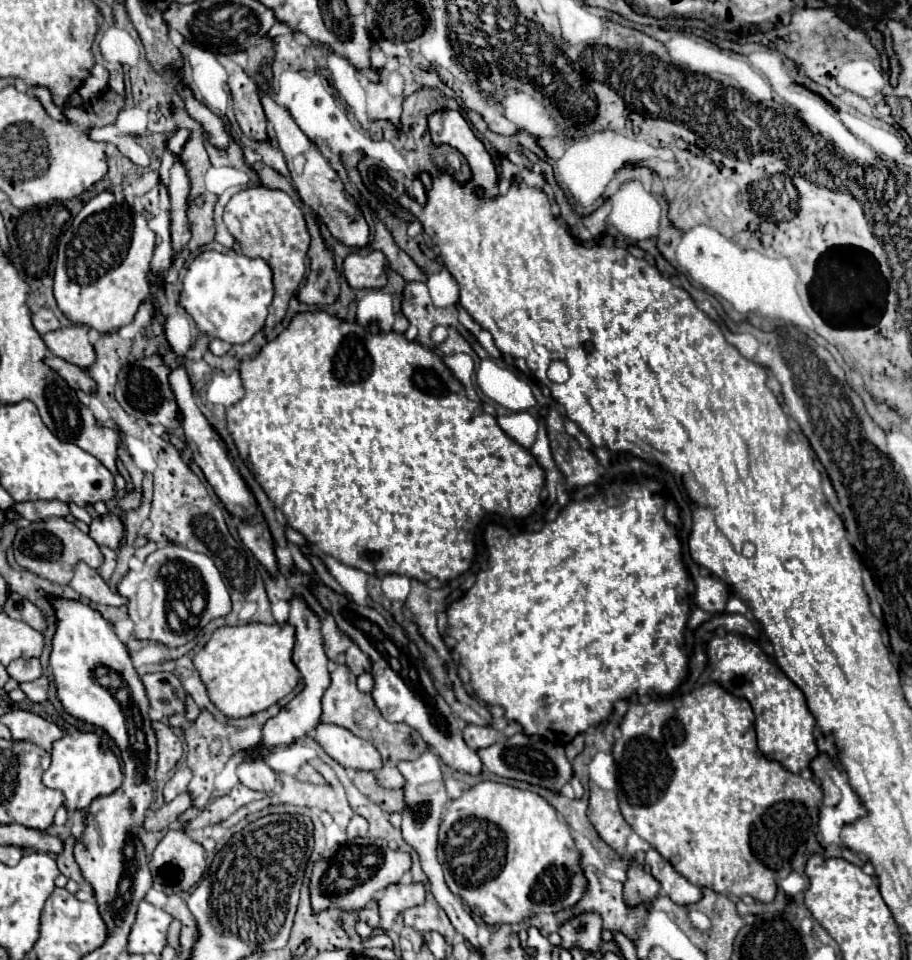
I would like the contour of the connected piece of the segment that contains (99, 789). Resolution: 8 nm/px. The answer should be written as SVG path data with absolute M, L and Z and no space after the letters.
M95 732L65 734L61 740L57 740L51 752L51 766L47 772L43 772L43 784L65 794L67 810L87 810L95 798L115 792L121 786L121 780L123 772L117 756L101 750L101 742Z

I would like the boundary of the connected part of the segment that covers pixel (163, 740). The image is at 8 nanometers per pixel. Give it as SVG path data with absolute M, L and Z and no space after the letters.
M153 722L151 726L157 736L157 754L159 754L157 772L167 774L179 762L179 758L183 754L183 746L171 726L167 726L163 722Z

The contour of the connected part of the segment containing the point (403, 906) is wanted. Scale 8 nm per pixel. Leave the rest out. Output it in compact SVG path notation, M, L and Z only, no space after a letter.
M393 884L385 888L383 892L377 892L375 896L377 906L379 906L379 928L381 930L391 930L395 918L413 906L423 904L425 900L425 888L423 884Z

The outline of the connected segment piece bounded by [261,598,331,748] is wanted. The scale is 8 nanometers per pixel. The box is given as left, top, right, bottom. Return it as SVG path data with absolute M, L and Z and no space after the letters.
M301 598L291 600L291 616L289 624L295 628L295 648L293 648L293 664L301 672L301 678L305 682L303 690L285 704L279 714L263 726L263 748L275 748L283 744L291 744L297 738L305 738L321 718L321 696L329 686L329 670L327 670L327 656L323 650L323 638L321 638L321 620L309 610L309 606Z

